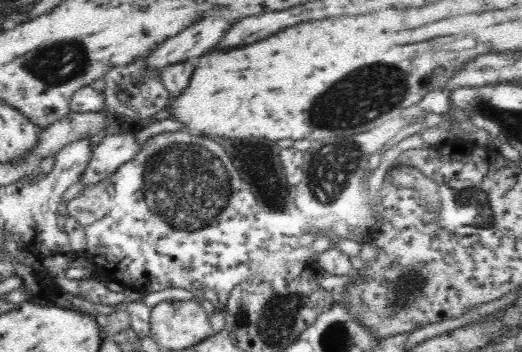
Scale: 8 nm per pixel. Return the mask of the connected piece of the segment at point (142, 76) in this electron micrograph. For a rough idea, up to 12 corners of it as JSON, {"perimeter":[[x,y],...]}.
{"perimeter":[[150,52],[112,66],[99,85],[106,109],[131,124],[160,118],[169,92]]}

